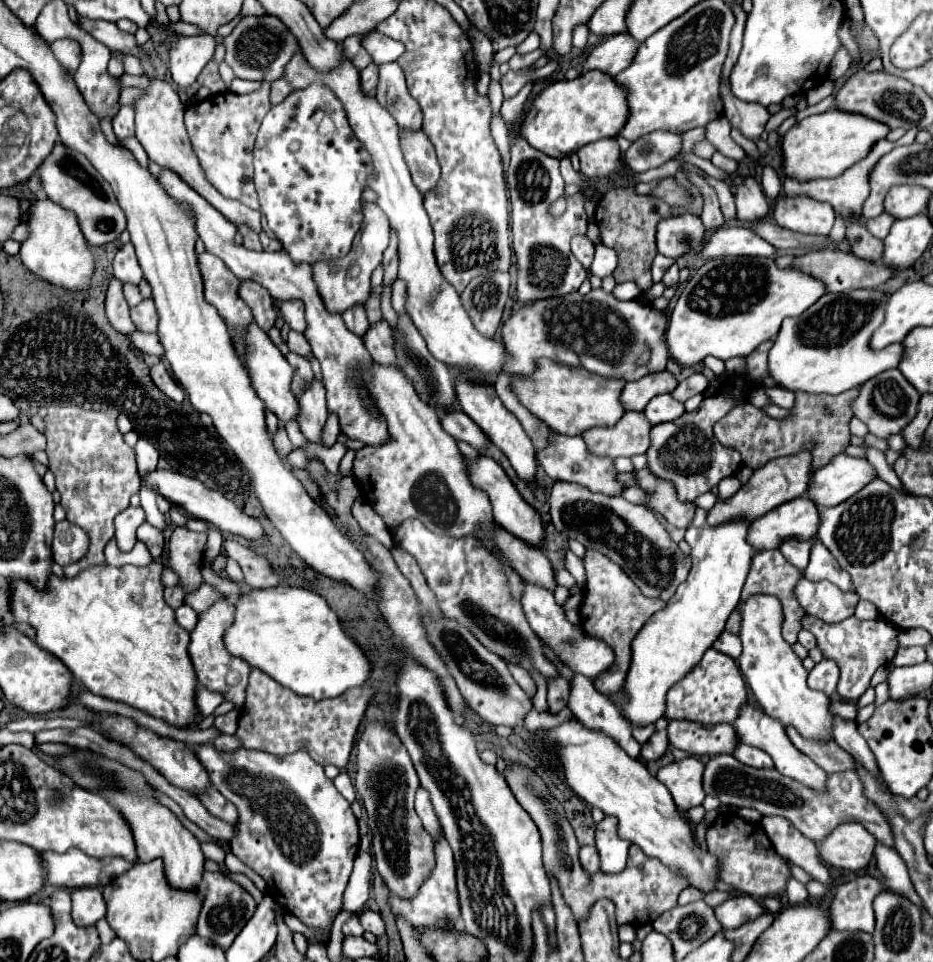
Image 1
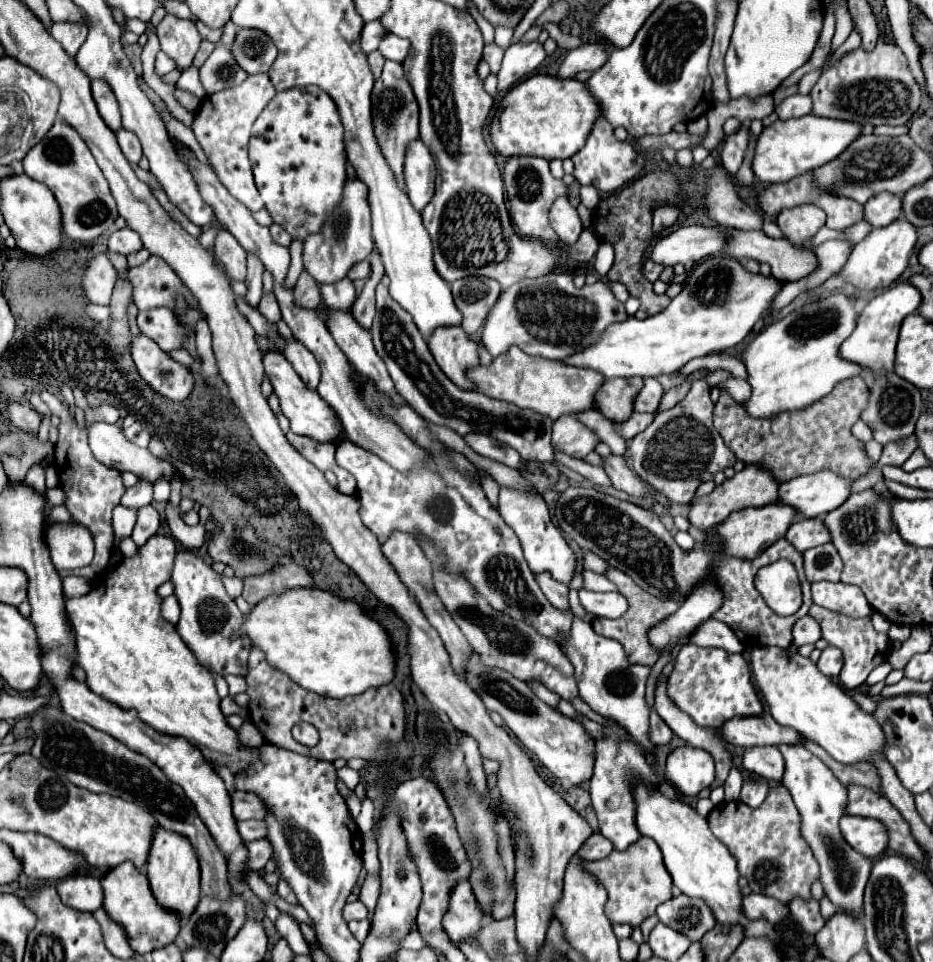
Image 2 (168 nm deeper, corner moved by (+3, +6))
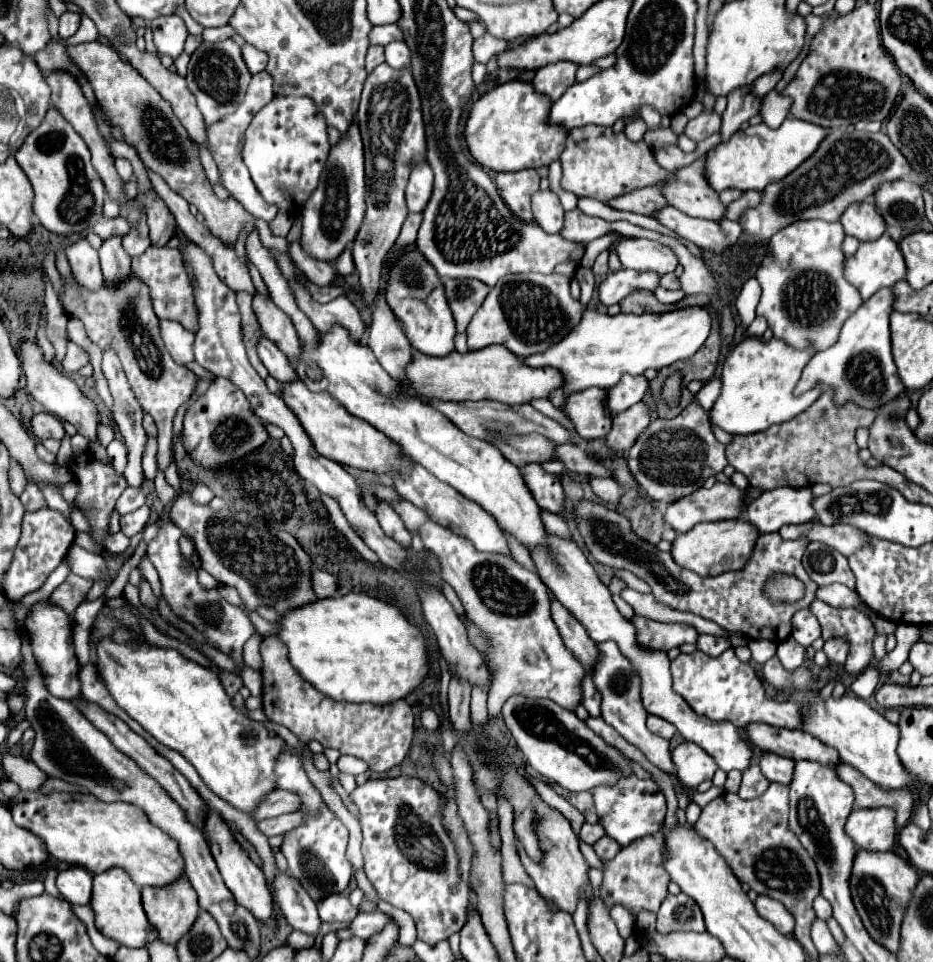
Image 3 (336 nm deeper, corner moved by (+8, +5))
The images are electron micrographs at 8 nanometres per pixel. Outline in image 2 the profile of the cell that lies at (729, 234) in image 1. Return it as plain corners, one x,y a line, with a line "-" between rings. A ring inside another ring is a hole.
684,226
658,238
650,246
648,258
662,266
682,264
688,272
702,258
720,254
724,242
726,242
726,234
716,226
714,228

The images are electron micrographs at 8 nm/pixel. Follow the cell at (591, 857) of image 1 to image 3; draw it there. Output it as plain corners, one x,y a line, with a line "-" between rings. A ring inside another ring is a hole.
601,837
601,841
597,841
595,845
593,845
593,849
595,849
595,853
597,853
597,857
601,859
601,861
609,861
609,859
613,859
615,855
617,855
617,851
621,849
619,845
617,845
617,841
613,841
611,837

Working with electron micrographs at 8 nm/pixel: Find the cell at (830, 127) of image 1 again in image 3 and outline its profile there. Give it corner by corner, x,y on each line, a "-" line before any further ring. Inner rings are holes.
787,117
779,129
771,129
765,123
737,131
727,143
719,143
707,153
705,177
715,191
729,187
741,191
763,191
767,185
781,181
787,173
793,173
803,161
807,161
829,135
831,129
821,125
811,125
809,121
799,121
797,117

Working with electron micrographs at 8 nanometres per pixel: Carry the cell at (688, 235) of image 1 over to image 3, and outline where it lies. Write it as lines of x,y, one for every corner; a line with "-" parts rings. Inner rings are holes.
657,183
647,189
637,189
633,193
625,193
621,197
615,197
609,201
613,209
619,211
631,211
631,213
641,213
641,215
653,215
659,209
667,205
667,199
663,195
663,185

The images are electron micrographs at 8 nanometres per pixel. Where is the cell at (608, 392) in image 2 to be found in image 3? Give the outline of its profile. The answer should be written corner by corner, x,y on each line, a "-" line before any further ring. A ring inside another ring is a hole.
583,389
565,399
563,413
571,417
577,433
583,439
605,437
613,425
613,415
607,411
605,389

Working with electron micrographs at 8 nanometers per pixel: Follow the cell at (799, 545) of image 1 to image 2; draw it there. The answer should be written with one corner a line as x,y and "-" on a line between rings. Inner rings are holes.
810,518
810,520
794,520
788,530
786,530
786,540
798,548
800,552
808,550
808,548
814,548
814,546
820,546
820,544
826,544
830,542
830,532
824,524
822,518

